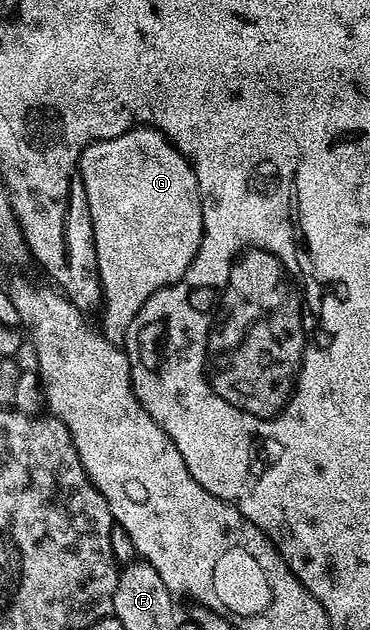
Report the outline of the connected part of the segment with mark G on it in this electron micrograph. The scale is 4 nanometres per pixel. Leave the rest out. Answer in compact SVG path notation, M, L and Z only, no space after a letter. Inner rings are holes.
M149 126L129 128L124 134L120 134L116 138L96 140L93 144L89 144L80 154L76 167L76 176L77 179L82 181L82 195L86 202L88 223L92 233L92 264L97 271L98 281L102 287L102 298L100 301L102 324L100 323L100 331L102 335L111 340L113 344L122 346L125 345L126 342L128 326L132 326L132 318L136 318L136 314L140 314L144 302L148 302L148 298L159 295L162 289L167 288L168 285L175 284L175 282L186 273L188 266L192 266L192 262L200 250L202 231L204 230L200 186L196 182L194 168L182 157L178 147L176 147L163 132Z

